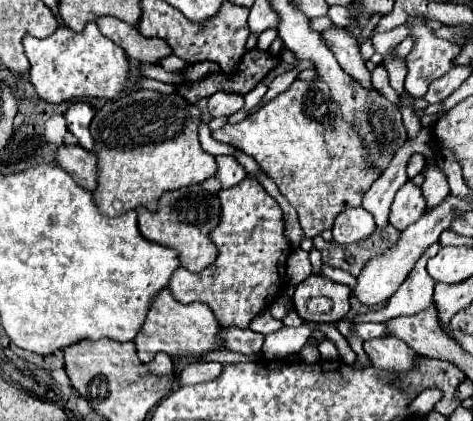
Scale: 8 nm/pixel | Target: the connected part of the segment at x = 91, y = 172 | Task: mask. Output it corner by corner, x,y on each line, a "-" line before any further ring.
61,146
57,150
57,164
75,178
79,186
93,192
97,190
97,156
81,146

